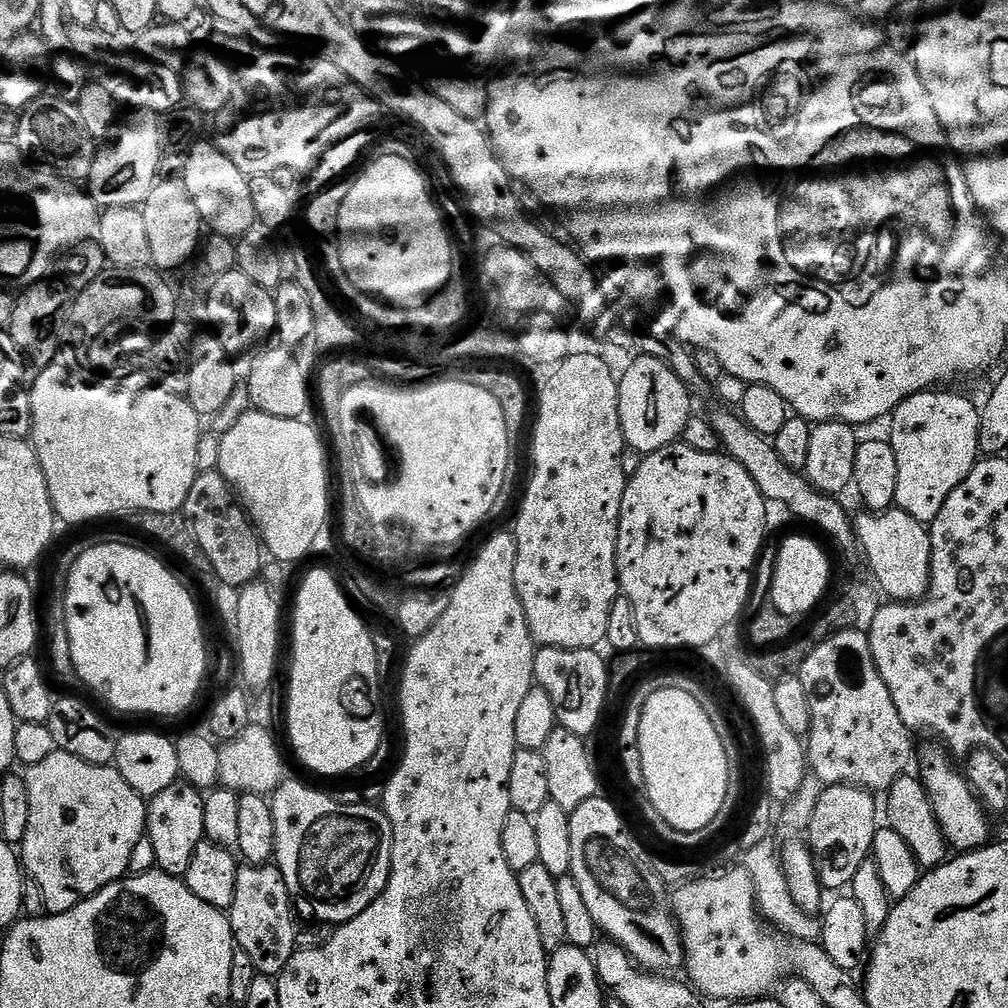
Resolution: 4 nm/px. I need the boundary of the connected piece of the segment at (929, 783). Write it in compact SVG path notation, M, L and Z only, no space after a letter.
M943 747L928 748L924 753L919 753L920 772L918 779L924 783L924 789L934 808L934 818L938 818L938 826L942 834L948 839L949 849L957 853L973 852L975 848L983 848L989 843L988 820L989 813L984 811L983 804L972 794L972 788L964 779L963 771L952 769L953 761Z

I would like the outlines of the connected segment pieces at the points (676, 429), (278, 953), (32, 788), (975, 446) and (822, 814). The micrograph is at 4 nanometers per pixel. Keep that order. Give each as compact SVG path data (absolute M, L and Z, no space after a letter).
M640 356L625 370L624 376L622 372L618 383L620 385L620 421L624 431L624 443L627 447L647 454L662 450L667 444L675 444L683 437L686 422L694 415L694 409L692 409L694 400L678 378L678 374L674 374L674 370L658 362L658 358Z
M275 863L240 864L238 882L234 882L234 902L227 909L226 915L237 949L250 957L257 973L273 978L279 976L298 951L298 916L288 893L286 878L282 878Z
M55 750L37 765L28 766L23 778L26 794L30 794L30 822L22 845L22 867L44 899L45 913L70 910L115 880L129 875L130 854L148 831L148 806L145 797L132 789L116 767L94 766L82 762L82 758L74 758L74 754Z
M929 390L906 398L892 412L890 443L898 461L895 507L925 526L968 477L980 455L980 408L948 390Z
M849 784L829 785L819 796L806 831L806 842L812 850L816 872L823 889L838 892L847 889L873 846L874 834L880 821L876 816L875 795L867 789Z

